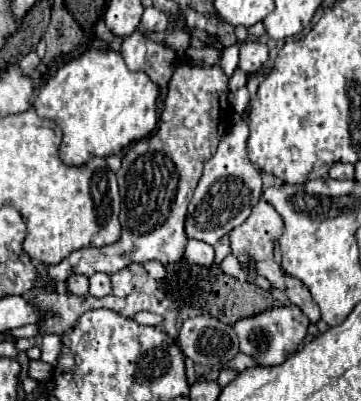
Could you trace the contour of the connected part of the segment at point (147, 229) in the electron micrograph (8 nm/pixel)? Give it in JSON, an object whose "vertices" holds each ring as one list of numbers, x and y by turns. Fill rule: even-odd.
{"vertices":[[185,58,175,64,157,130,131,144,117,172,121,192,121,240,111,246,75,250,63,262,47,266,51,282,65,282,71,274,115,274,131,262,143,264,157,260,169,264,183,258,187,246,187,204,191,202,205,162,215,154,219,138,225,134,225,120,229,120,231,114,227,94,227,76,221,66,203,68]]}

